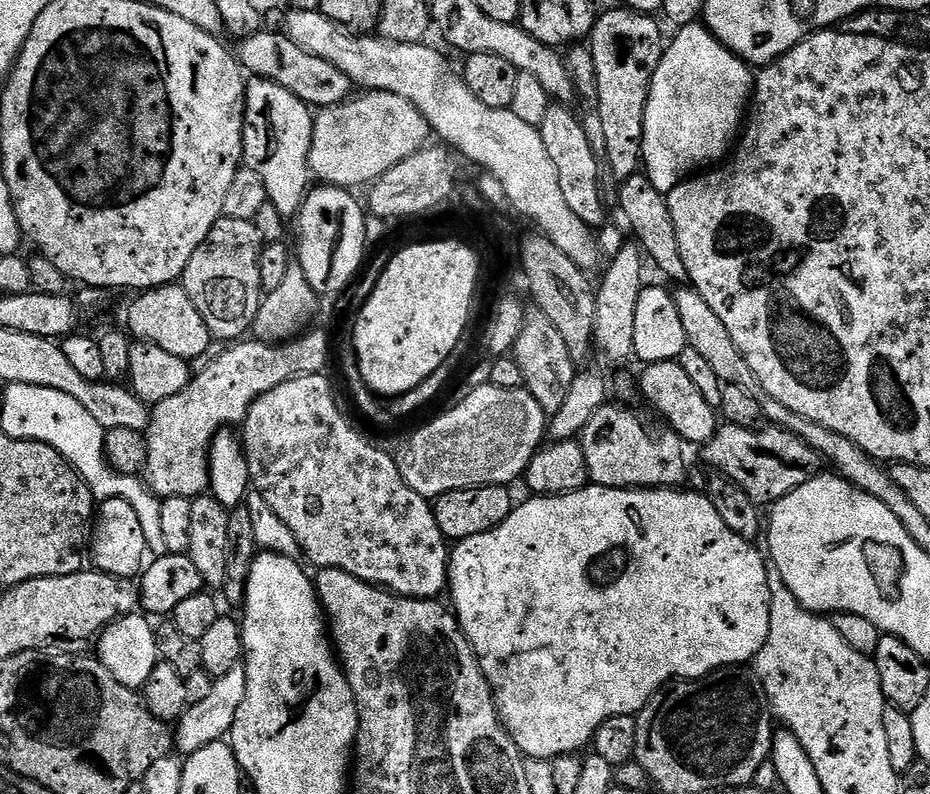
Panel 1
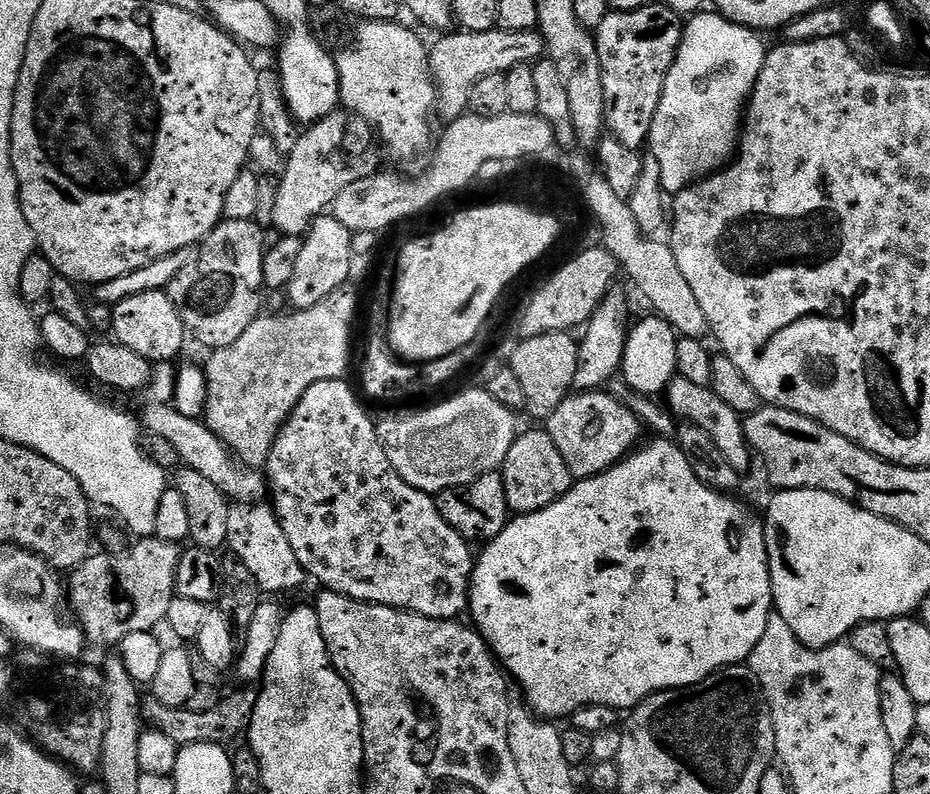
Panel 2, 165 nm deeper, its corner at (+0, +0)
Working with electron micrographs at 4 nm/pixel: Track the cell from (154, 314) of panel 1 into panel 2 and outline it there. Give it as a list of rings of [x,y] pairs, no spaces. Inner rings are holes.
[[[167,291],[134,294],[134,298],[122,298],[122,302],[112,305],[112,331],[115,343],[142,354],[153,366],[173,363],[176,355],[184,348],[184,339],[190,333],[178,314],[178,306],[168,297]]]

